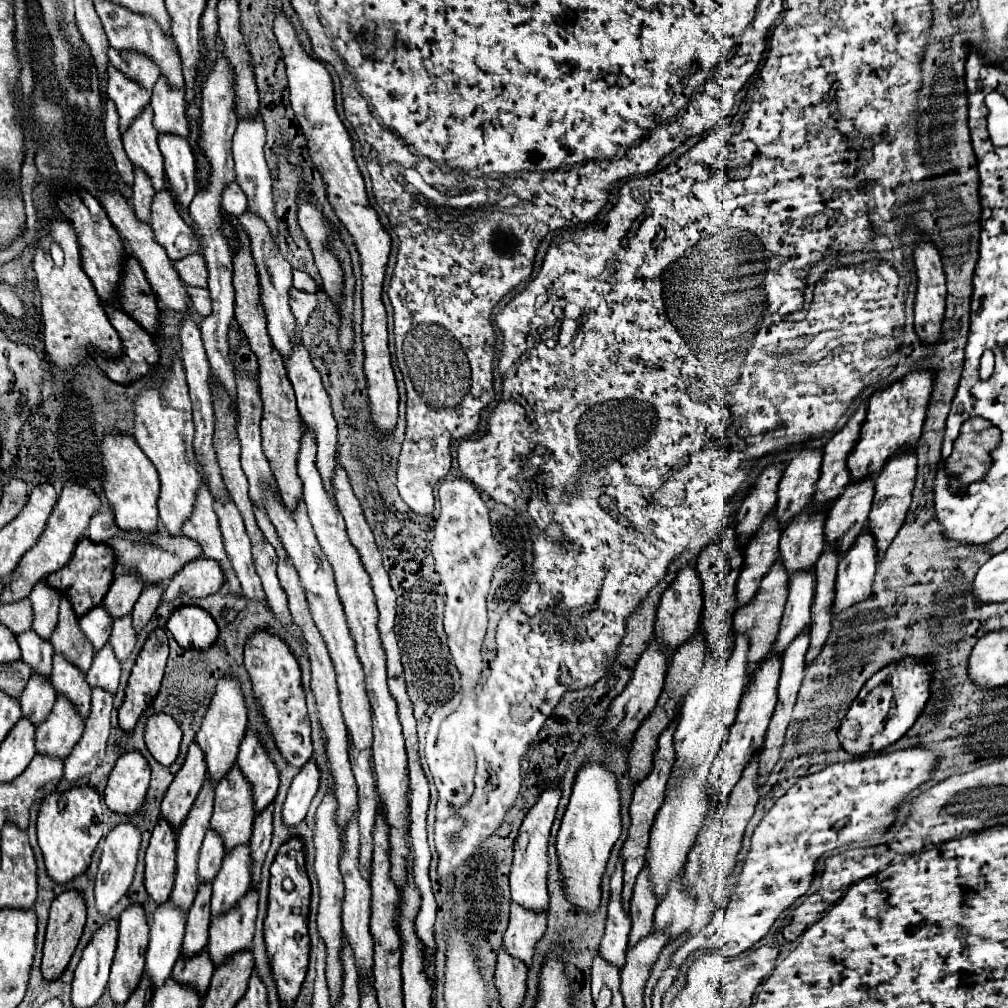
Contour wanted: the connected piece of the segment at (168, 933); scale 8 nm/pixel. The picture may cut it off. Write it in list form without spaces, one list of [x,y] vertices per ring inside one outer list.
[[[162,904],[154,910],[154,922],[150,926],[150,944],[146,950],[146,976],[154,988],[160,988],[180,958],[184,938],[186,916],[172,904]]]

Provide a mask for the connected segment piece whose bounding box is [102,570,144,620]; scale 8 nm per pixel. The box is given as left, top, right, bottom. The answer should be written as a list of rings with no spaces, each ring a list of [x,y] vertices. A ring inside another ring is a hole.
[[[116,570],[116,578],[114,578],[108,594],[104,596],[102,606],[106,608],[106,612],[110,614],[112,620],[116,620],[118,616],[126,616],[132,612],[142,588],[144,586],[138,582],[136,576]]]

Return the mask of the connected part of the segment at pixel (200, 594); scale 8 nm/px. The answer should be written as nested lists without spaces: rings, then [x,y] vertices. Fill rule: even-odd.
[[[200,558],[200,560],[186,564],[186,568],[182,568],[182,572],[178,572],[170,580],[162,596],[162,602],[176,600],[178,596],[204,598],[204,596],[218,592],[222,584],[224,584],[224,576],[222,576],[218,562]]]

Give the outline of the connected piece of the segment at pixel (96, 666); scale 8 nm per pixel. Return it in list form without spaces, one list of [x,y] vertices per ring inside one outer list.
[[[106,644],[92,662],[92,668],[86,674],[86,680],[92,688],[106,688],[106,692],[116,694],[120,682],[120,662],[114,658],[110,644]]]

